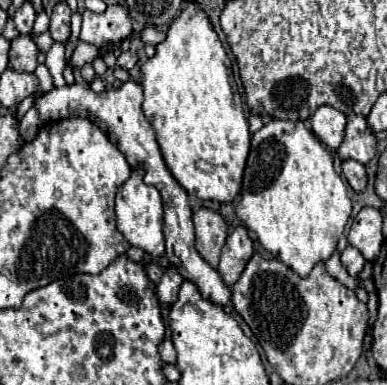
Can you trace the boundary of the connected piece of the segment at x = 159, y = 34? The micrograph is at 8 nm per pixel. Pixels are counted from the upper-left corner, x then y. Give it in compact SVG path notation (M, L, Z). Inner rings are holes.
M149 25L149 27L143 27L143 29L139 31L139 39L141 39L143 43L157 45L157 43L161 43L161 41L165 39L165 31L161 31L161 29Z

